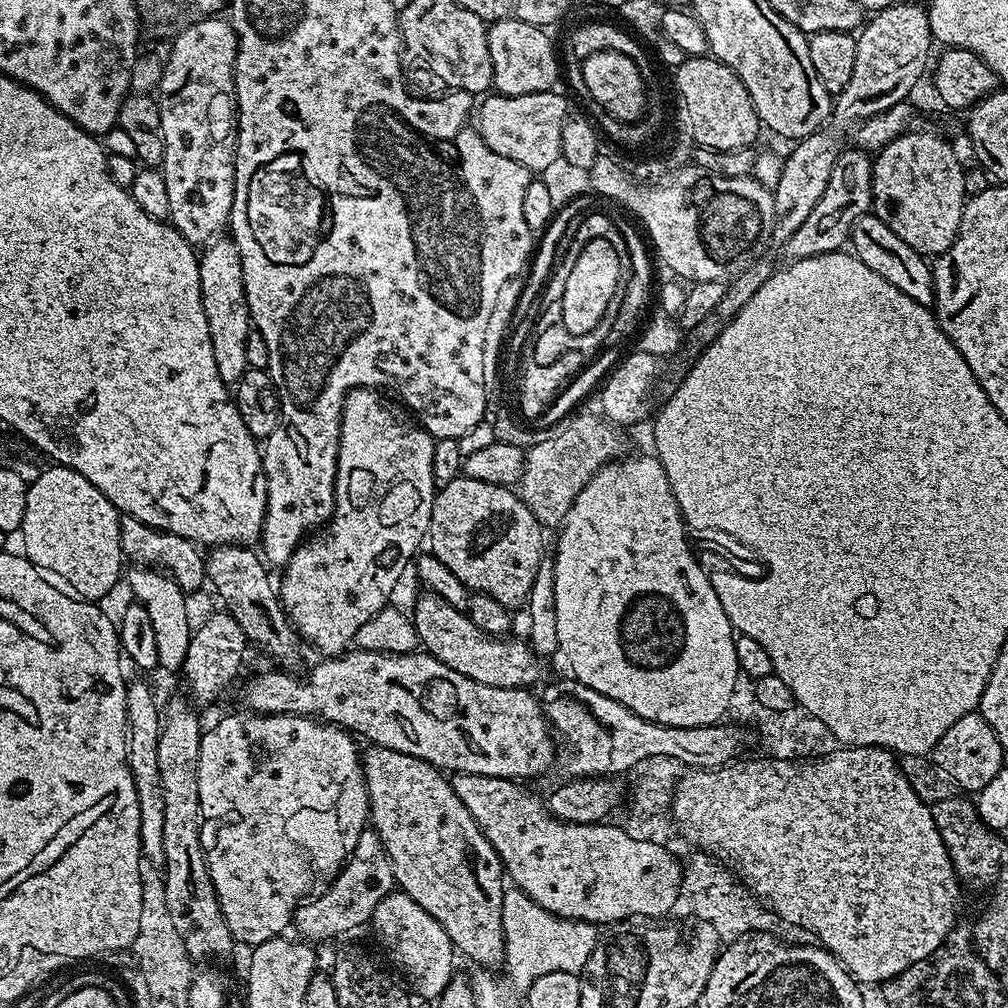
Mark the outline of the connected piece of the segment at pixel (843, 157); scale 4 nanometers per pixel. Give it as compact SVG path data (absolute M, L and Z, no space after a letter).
M855 146L845 147L841 151L814 210L782 249L789 261L838 252L849 243L852 223L866 215L872 203L872 161L869 153Z

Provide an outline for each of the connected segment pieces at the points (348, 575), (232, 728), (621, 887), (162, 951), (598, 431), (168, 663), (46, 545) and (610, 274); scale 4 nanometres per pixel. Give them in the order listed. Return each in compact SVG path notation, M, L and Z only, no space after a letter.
M354 388L348 393L348 397L344 399L342 414L340 415L340 445L338 446L336 485L334 486L336 505L332 511L332 519L328 521L326 527L319 535L315 538L305 539L296 547L287 564L283 565L282 572L284 572L284 577L278 580L280 605L284 607L293 629L303 639L305 636L321 652L319 655L324 658L331 658L349 651L350 645L355 641L360 627L365 622L370 622L370 618L374 618L374 614L378 614L378 610L382 610L389 603L394 582L398 581L403 572L409 571L414 557L421 551L422 545L425 543L428 527L430 526L432 498L438 491L434 482L434 474L432 473L434 470L434 446L436 445L436 440L425 428L420 427L419 423L407 411L404 411L404 413L399 412L396 408L391 408L380 396L383 395L374 388Z
M243 714L244 716L224 716L212 729L205 731L200 737L200 753L198 754L198 798L200 799L200 814L205 821L220 824L216 828L216 837L212 844L207 845L208 877L212 880L214 890L218 894L218 906L222 906L222 918L226 918L226 926L230 930L233 941L237 945L255 946L267 940L277 939L289 931L296 915L296 909L301 904L319 896L329 882L340 873L344 861L349 859L354 842L370 820L368 811L368 791L364 785L364 770L362 756L352 745L353 737L345 729L321 722L311 716L293 716L292 714L274 714L262 716L259 714Z
M456 774L450 783L454 794L462 798L462 806L470 810L474 822L499 854L507 879L511 883L513 880L519 891L550 914L607 926L617 920L629 919L630 914L636 918L664 918L667 912L675 909L678 899L676 868L653 843L628 837L623 827L615 828L612 822L567 824L564 820L557 820L541 797L539 800L534 793L524 789L523 783L514 780L482 774Z
M145 867L140 871L142 878L142 913L141 921L138 926L138 934L135 936L135 942L132 947L140 964L140 970L143 978L147 981L146 988L151 993L150 996L155 999L167 999L187 993L192 981L194 972L190 970L192 966L191 957L184 950L184 943L178 936L178 930L174 927L174 922L170 919L170 912L166 905L166 890L163 873L153 867Z
M584 412L565 419L556 430L558 432L538 441L525 453L518 495L541 527L559 527L586 482L597 470L623 453L617 427L601 415L594 414Z
M136 566L126 576L128 588L133 592L135 603L144 607L150 614L150 623L154 626L154 643L158 646L158 665L168 672L179 673L184 667L186 650L190 650L190 638L194 631L193 621L188 621L186 593L176 584L171 575L152 566Z
M48 467L52 468L46 469L36 481L33 479L28 485L26 518L22 518L19 530L19 535L24 536L23 555L45 573L53 577L61 576L65 580L63 583L79 599L100 602L122 580L122 514L112 505L110 498L102 494L102 490L82 478L82 474L73 468Z
M594 237L578 255L574 266L570 266L570 278L563 280L564 289L558 293L558 304L562 308L562 320L572 338L595 333L606 306L614 295L614 288L622 284L618 253L614 246L602 237Z

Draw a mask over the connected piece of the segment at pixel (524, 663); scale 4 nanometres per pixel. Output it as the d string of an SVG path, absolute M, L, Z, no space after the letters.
M432 591L419 593L411 617L416 639L423 651L450 666L450 670L466 674L466 678L474 682L499 688L528 688L540 676L541 661L523 639L508 640L478 630L478 626L470 622L467 611L455 609L445 598Z

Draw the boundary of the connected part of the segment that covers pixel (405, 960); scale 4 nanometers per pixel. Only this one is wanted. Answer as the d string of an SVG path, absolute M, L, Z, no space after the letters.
M394 890L375 907L372 926L375 926L391 960L408 979L407 987L413 993L416 991L418 995L425 996L429 1002L444 993L454 975L454 949L446 930L442 930L442 926L438 926L438 922L434 922L434 918L430 918L430 914L426 914L418 902L414 902L414 898Z

